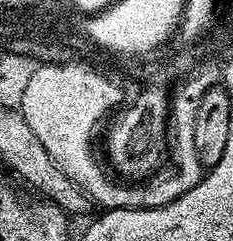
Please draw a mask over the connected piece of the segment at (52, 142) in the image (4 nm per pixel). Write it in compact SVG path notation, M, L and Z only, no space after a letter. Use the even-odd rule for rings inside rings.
M58 66L55 70L48 72L39 72L35 75L35 80L30 79L22 85L23 88L23 104L21 103L21 111L25 122L29 122L33 134L37 134L37 138L41 138L41 146L45 146L45 150L49 150L49 154L53 158L53 162L57 162L57 166L61 166L61 170L65 170L65 174L75 185L88 196L99 200L103 206L112 208L163 208L169 202L173 202L179 196L183 196L192 188L194 184L198 184L201 179L200 169L197 167L197 161L189 151L191 148L190 135L174 137L173 151L170 153L169 160L173 163L166 165L165 171L162 173L163 180L159 180L156 184L151 184L150 179L135 180L135 188L127 188L127 182L123 182L123 188L119 188L119 182L107 180L107 176L103 176L103 172L99 172L99 168L93 166L93 161L89 159L87 153L87 132L91 132L91 123L99 120L99 116L108 116L112 111L111 108L118 109L120 107L119 99L122 98L123 92L110 80L107 76L102 76L99 72L94 72L91 68L75 68L76 66Z

